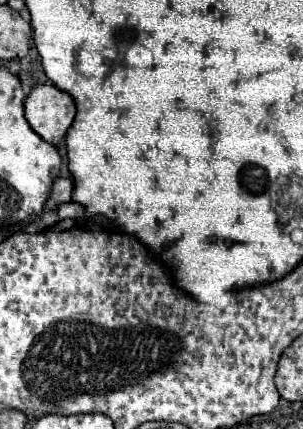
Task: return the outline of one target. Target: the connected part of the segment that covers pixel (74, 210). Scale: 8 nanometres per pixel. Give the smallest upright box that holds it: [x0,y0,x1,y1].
[53,201,85,221]

